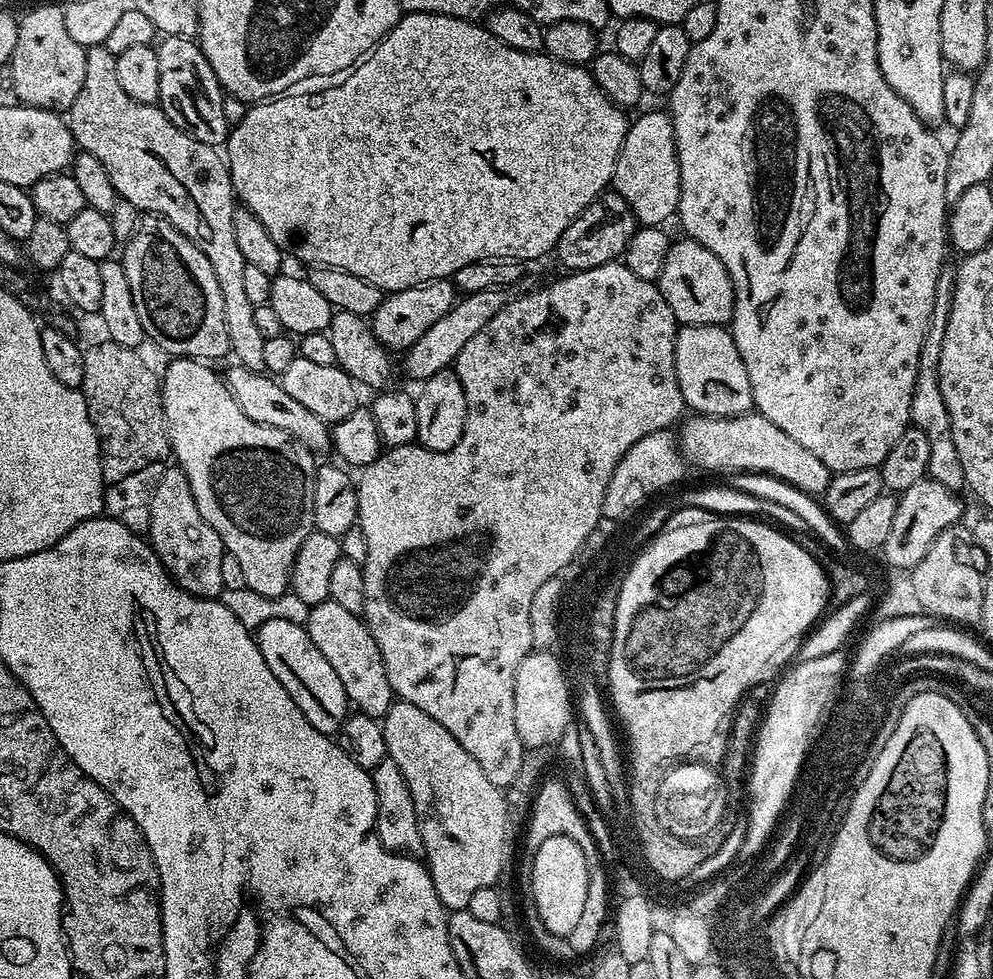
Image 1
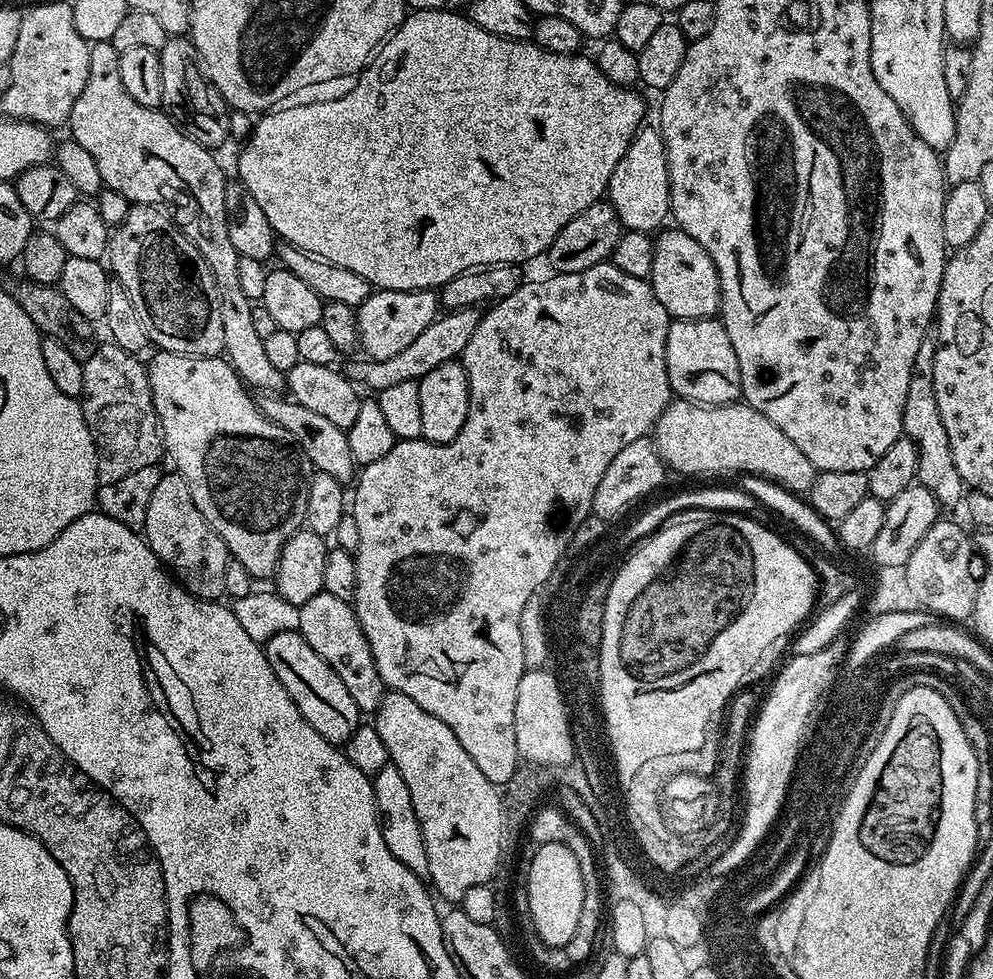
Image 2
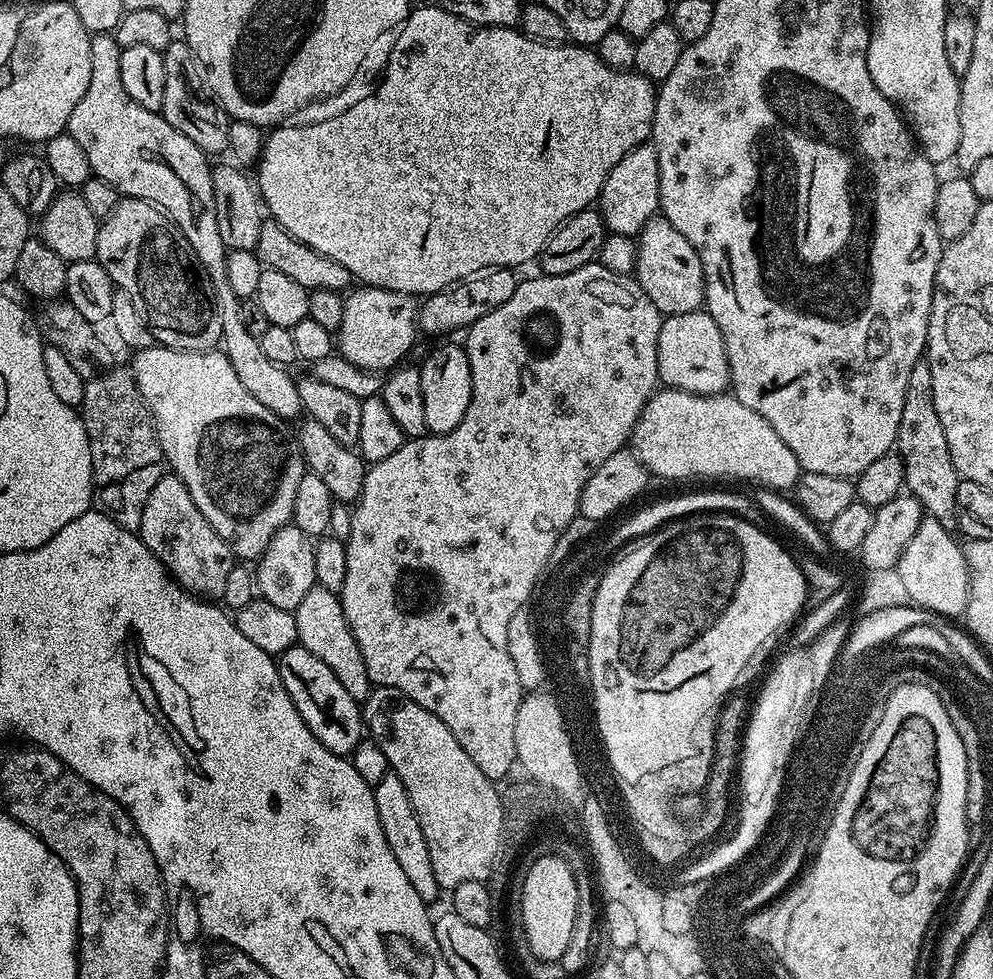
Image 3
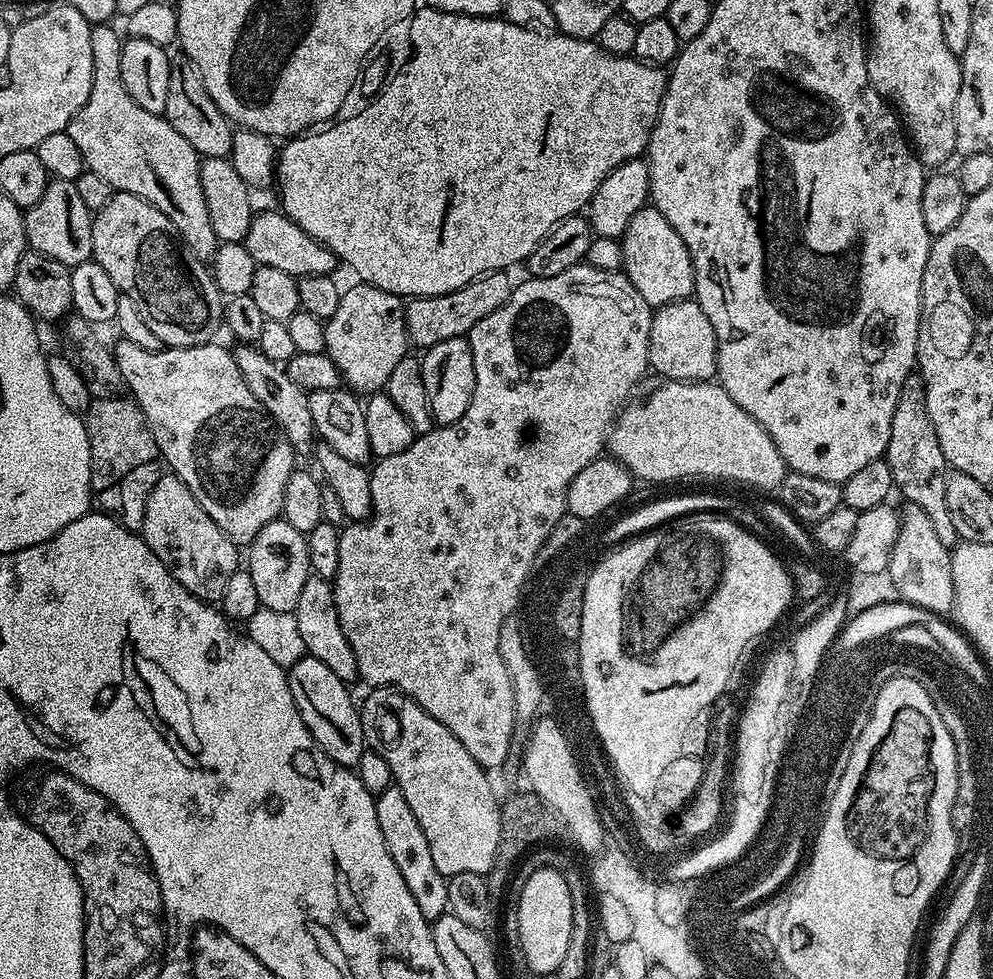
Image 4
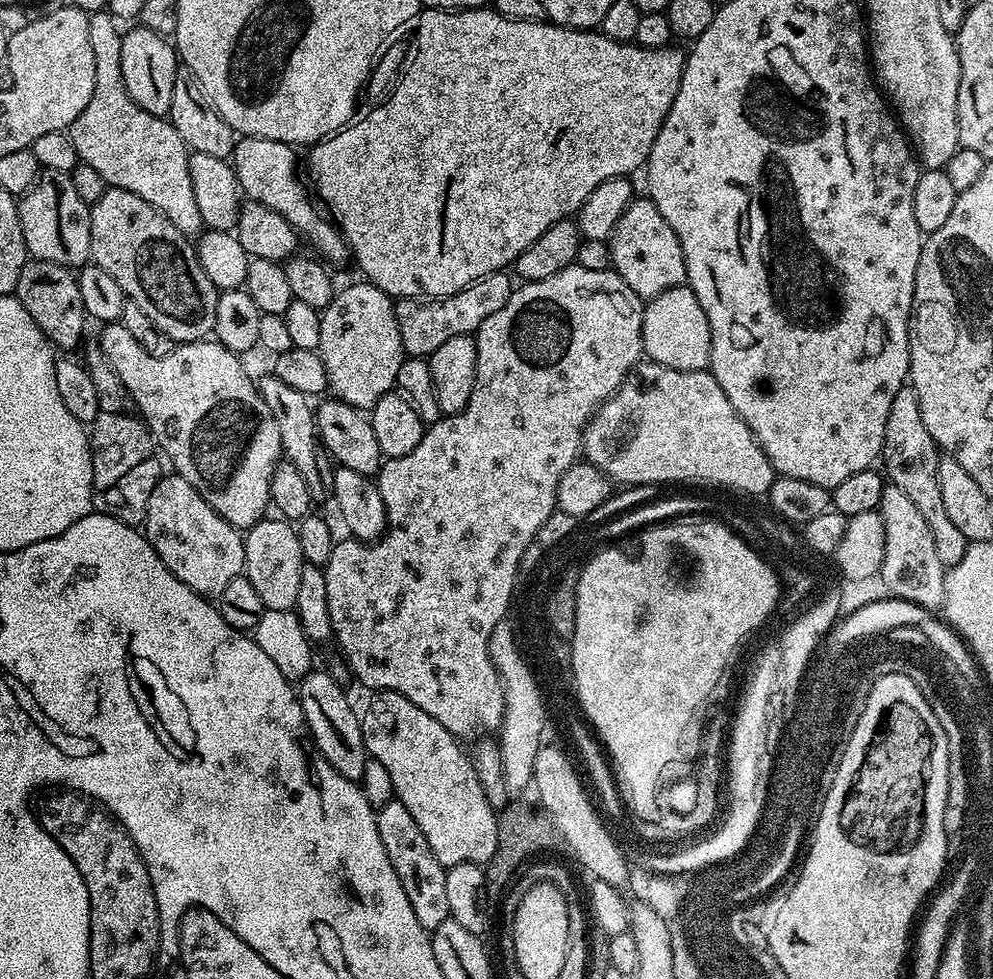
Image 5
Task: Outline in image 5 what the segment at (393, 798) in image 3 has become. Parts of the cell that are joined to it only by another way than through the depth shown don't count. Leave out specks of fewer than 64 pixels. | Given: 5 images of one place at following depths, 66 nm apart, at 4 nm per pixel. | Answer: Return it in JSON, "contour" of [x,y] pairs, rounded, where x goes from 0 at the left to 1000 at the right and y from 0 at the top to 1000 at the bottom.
{"contour":[[[396,815],[379,829],[381,856],[385,856],[385,864],[389,864],[389,872],[393,876],[393,885],[397,885],[397,893],[401,893],[401,901],[405,901],[405,909],[409,909],[409,917],[413,917],[413,925],[417,930],[421,942],[432,950],[445,946],[453,937],[453,921],[449,921],[449,889],[437,876],[437,868],[433,868],[433,860],[429,860],[421,840],[405,819]]]}

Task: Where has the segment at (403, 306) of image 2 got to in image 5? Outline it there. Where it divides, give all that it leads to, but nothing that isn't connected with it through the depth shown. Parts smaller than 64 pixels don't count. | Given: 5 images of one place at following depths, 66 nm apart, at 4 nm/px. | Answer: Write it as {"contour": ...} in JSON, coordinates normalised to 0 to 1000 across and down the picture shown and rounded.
{"contour":[[[370,288],[350,290],[335,301],[332,309],[322,319],[322,336],[320,337],[320,353],[318,360],[327,374],[329,395],[339,409],[364,419],[374,419],[390,400],[399,396],[401,374],[409,366],[405,353],[405,341],[401,341],[399,328],[399,312],[396,303],[390,302],[381,292]]]}

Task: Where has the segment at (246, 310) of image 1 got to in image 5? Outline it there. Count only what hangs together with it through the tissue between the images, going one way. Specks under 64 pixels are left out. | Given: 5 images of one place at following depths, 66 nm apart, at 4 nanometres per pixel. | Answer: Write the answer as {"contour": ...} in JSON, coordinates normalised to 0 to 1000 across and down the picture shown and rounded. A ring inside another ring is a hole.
{"contour":[[[108,10],[94,12],[90,15],[91,51],[95,51],[95,96],[91,96],[91,104],[87,104],[87,112],[75,121],[75,125],[66,132],[68,140],[75,145],[80,166],[95,170],[99,178],[115,192],[131,194],[131,198],[139,198],[151,210],[155,210],[186,241],[193,243],[205,233],[203,219],[199,219],[199,202],[195,202],[195,186],[191,186],[191,170],[189,169],[190,152],[183,145],[179,133],[175,133],[173,124],[151,116],[143,112],[131,100],[127,92],[127,84],[123,84],[123,29],[118,17]],[[275,382],[261,385],[260,395],[268,415],[272,415],[272,423],[276,423],[276,431],[280,435],[282,444],[282,460],[285,469],[289,473],[295,474],[300,480],[300,484],[304,484],[308,496],[312,496],[315,512],[322,513],[322,510],[328,507],[328,496],[320,484],[320,442],[316,413],[313,413],[315,410]]]}

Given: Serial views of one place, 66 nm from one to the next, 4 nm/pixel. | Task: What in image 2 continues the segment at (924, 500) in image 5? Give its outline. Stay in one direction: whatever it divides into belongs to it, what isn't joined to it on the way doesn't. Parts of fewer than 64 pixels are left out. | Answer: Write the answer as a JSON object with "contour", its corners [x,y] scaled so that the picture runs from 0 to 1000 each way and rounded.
{"contour":[[[936,341],[924,353],[924,366],[920,366],[916,398],[912,398],[912,415],[908,419],[909,444],[922,454],[922,489],[937,505],[941,505],[948,520],[955,521],[973,507],[973,495],[961,476],[961,464],[957,464],[957,447],[953,447],[953,435],[949,435],[949,423],[945,423],[945,407],[941,407],[941,362],[943,344]]]}

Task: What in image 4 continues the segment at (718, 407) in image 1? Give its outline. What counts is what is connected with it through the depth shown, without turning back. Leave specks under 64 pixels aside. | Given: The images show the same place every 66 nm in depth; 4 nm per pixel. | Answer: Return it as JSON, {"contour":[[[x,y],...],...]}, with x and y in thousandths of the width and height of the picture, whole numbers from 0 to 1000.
{"contour":[[[700,305],[680,306],[658,318],[653,374],[670,388],[716,389],[722,383],[719,333],[715,333],[715,325],[707,321],[707,313]]]}

